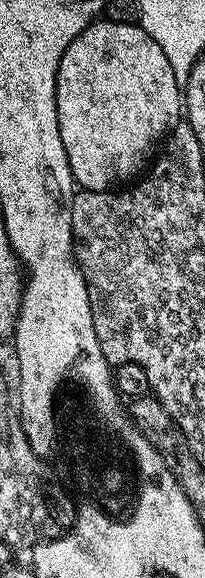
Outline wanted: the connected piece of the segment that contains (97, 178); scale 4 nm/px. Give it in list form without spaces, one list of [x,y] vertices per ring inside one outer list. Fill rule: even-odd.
[[[94,21],[90,23],[86,31],[79,33],[79,37],[75,37],[75,41],[71,41],[71,45],[67,45],[67,49],[59,61],[59,69],[57,70],[57,112],[59,113],[59,137],[63,141],[63,149],[67,149],[67,161],[71,165],[74,184],[78,188],[87,191],[108,191],[118,185],[125,185],[136,180],[146,170],[150,160],[154,158],[162,140],[172,132],[176,123],[182,122],[183,87],[182,84],[177,82],[175,69],[171,69],[171,61],[167,61],[167,53],[163,53],[163,49],[159,49],[159,45],[155,45],[155,41],[151,41],[149,34],[137,23]]]

